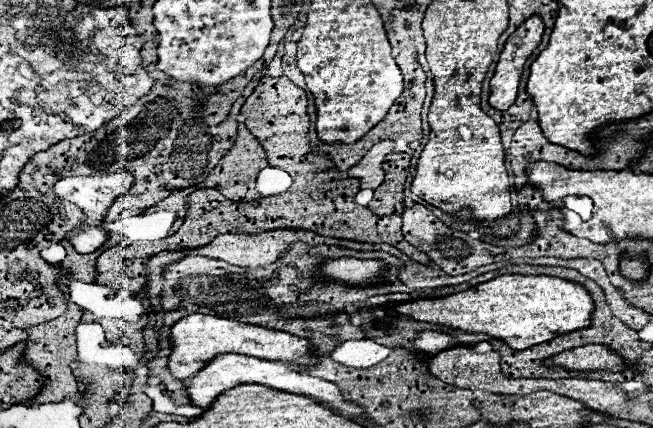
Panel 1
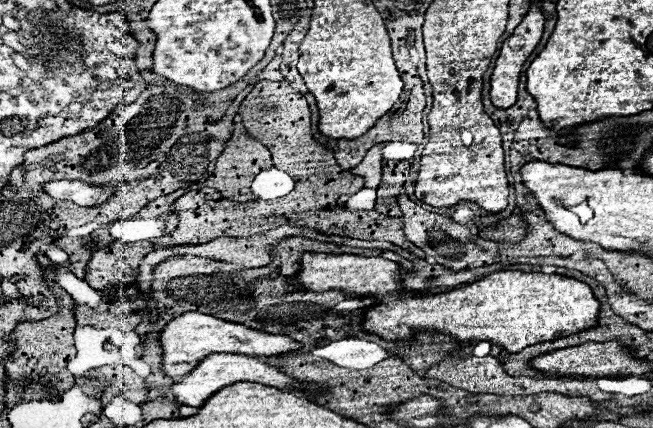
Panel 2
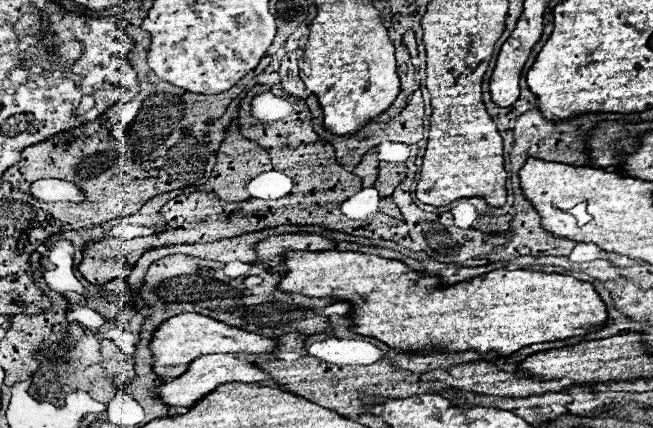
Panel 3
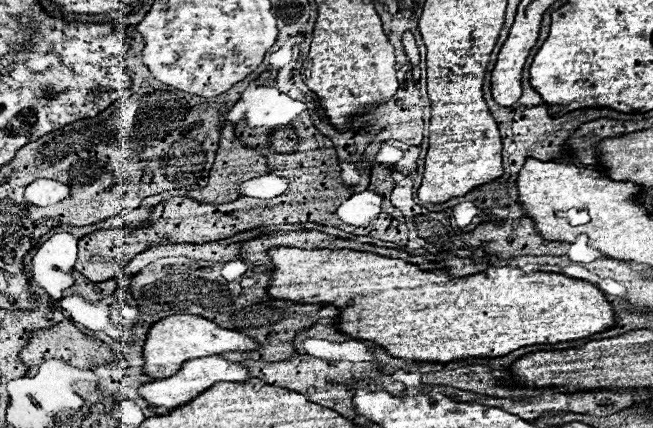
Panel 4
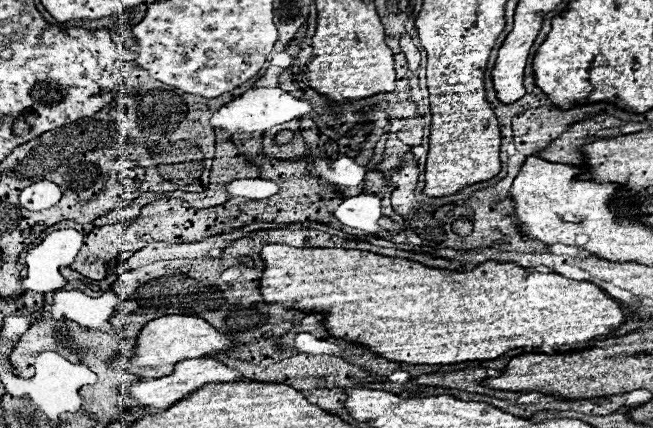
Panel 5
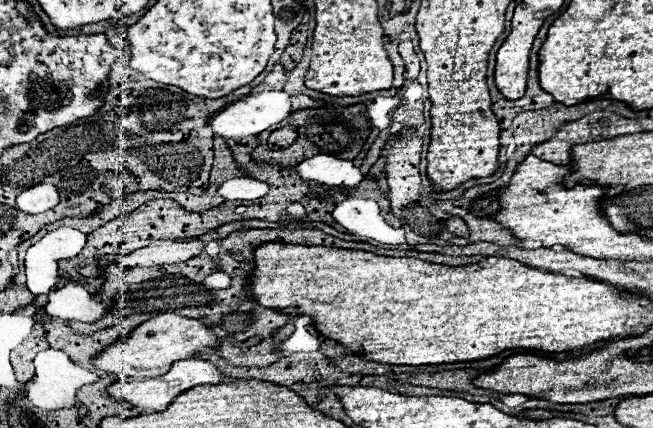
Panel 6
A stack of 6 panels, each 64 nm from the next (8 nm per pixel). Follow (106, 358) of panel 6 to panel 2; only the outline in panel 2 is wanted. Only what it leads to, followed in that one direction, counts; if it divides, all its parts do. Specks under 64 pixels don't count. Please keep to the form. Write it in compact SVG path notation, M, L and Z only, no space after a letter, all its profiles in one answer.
M186 312L174 318L170 324L166 324L164 332L160 334L160 344L164 348L162 370L174 380L190 374L190 370L194 370L194 366L198 366L202 358L206 358L208 354L216 354L218 350L234 350L234 354L254 354L254 356L282 356L288 352L298 352L302 348L302 344L292 340L290 336L260 332L200 312Z

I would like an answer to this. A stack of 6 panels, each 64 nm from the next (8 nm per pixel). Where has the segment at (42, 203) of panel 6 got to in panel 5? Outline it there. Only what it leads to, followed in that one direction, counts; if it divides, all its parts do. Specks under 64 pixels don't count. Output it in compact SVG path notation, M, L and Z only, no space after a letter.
M38 180L22 190L20 204L28 210L46 210L54 206L64 196L64 190L50 182L50 180Z

